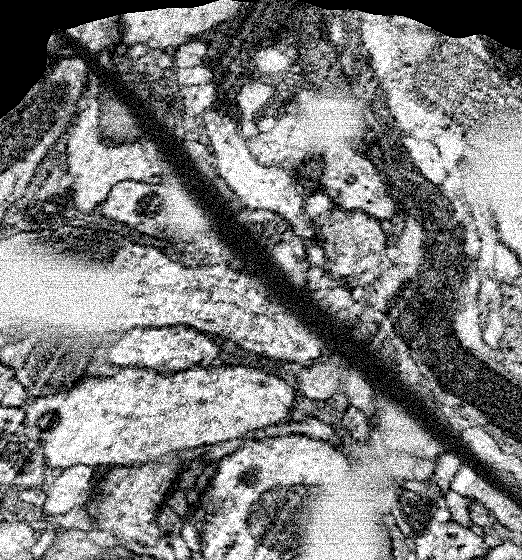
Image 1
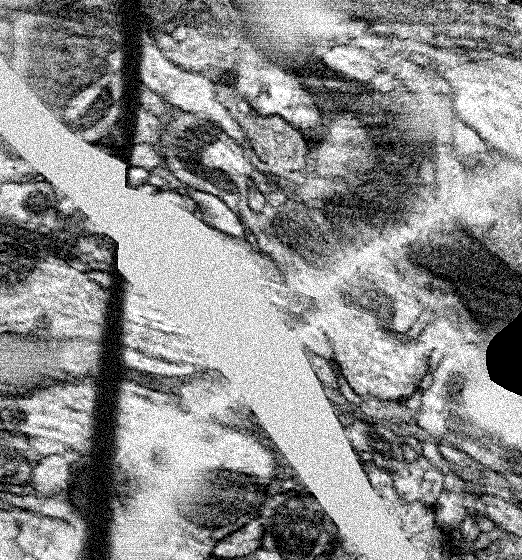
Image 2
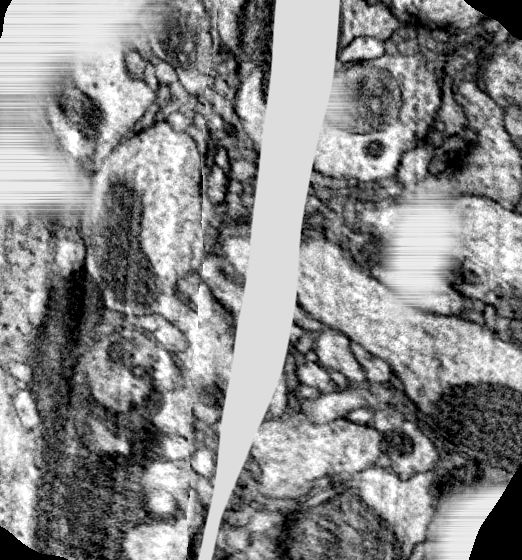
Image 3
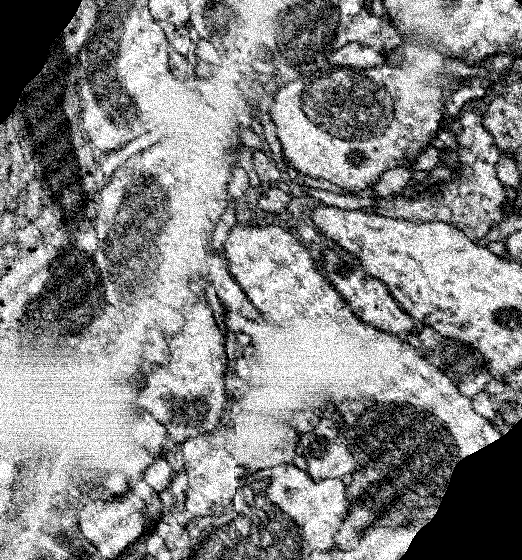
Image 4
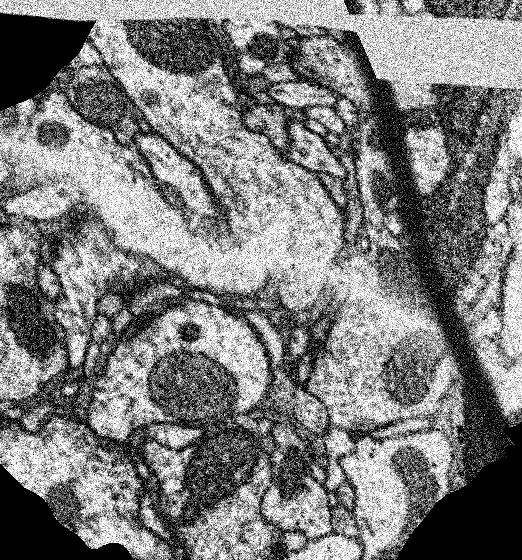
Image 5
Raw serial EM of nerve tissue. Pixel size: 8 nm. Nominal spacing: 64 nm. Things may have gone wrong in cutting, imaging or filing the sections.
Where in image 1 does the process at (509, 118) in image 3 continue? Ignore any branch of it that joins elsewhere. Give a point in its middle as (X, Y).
(106, 540)

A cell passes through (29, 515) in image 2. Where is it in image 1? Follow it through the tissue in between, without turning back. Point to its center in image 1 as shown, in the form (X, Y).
(47, 540)

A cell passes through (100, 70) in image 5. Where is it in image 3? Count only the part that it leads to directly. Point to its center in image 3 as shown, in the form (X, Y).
(521, 333)

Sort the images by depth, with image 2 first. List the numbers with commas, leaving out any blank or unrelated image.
2, 1, 5, 4, 3

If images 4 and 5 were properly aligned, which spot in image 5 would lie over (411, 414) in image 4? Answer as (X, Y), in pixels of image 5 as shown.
(158, 58)

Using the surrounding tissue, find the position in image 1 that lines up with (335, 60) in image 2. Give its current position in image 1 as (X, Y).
(420, 154)

